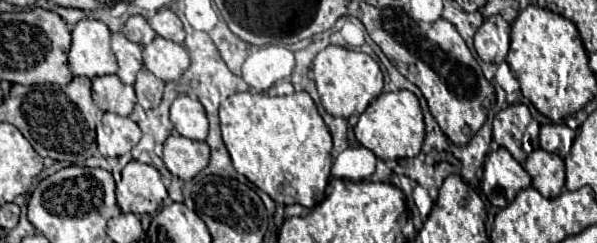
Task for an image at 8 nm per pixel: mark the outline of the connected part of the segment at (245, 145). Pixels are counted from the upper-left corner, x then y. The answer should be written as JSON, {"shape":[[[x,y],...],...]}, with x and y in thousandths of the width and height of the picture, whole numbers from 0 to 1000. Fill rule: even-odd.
{"shape":[[[397,379],[367,436],[367,486],[374,584],[394,700],[461,831],[528,856],[544,815],[558,576],[514,379],[461,403],[430,379]],[[471,757],[487,757],[497,807],[474,807],[467,790]]]}

